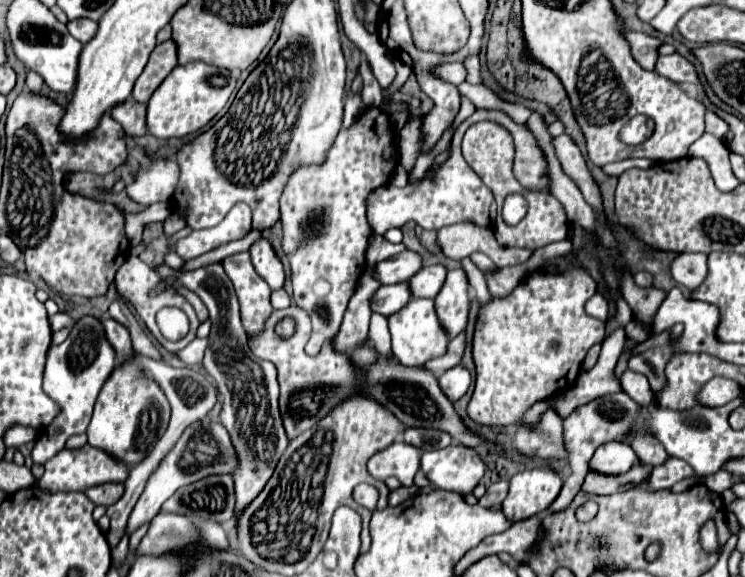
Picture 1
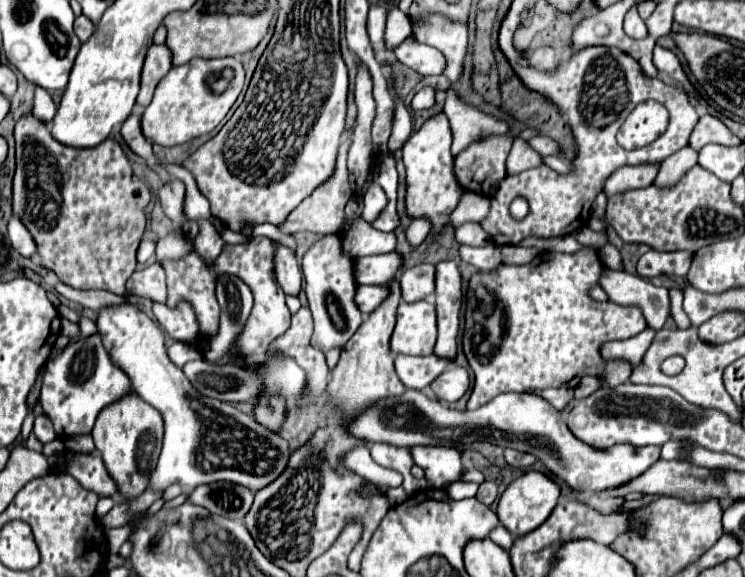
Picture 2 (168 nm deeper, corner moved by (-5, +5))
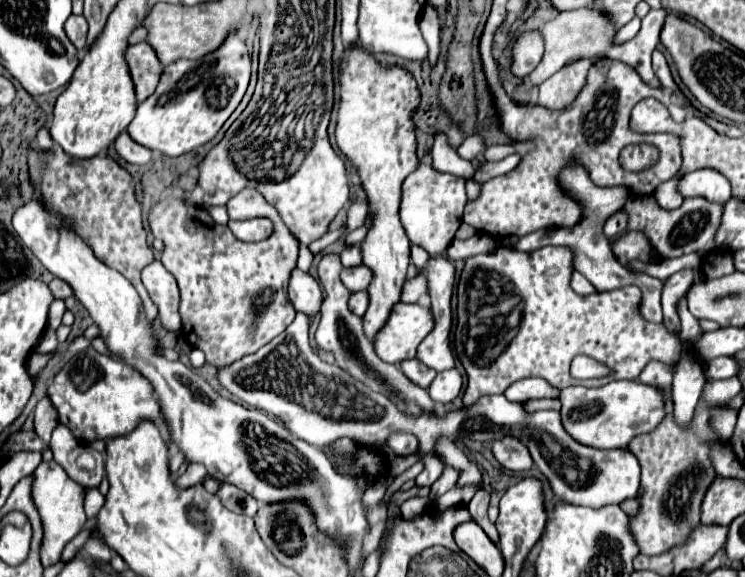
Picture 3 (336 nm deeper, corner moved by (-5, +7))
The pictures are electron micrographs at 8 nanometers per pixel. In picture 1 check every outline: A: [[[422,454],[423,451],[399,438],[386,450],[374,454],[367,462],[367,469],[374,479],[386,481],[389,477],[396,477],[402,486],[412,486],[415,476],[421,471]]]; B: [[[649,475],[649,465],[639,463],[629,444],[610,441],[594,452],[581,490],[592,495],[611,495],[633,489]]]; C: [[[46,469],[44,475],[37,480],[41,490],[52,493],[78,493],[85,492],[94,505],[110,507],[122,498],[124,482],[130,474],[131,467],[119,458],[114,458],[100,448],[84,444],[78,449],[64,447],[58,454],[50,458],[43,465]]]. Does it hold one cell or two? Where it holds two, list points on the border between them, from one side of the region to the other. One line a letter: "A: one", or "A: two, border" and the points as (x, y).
A: one
B: two, border (639, 463), (615, 474), (589, 469)
C: two, border (122, 483), (109, 482), (94, 485), (85, 492)

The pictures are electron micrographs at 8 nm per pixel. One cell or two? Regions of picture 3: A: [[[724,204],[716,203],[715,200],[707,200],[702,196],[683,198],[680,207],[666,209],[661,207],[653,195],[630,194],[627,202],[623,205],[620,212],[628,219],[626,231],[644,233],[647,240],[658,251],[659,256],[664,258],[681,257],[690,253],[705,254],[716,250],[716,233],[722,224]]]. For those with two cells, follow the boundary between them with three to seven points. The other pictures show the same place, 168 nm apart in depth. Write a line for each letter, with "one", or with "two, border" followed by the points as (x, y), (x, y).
A: one

